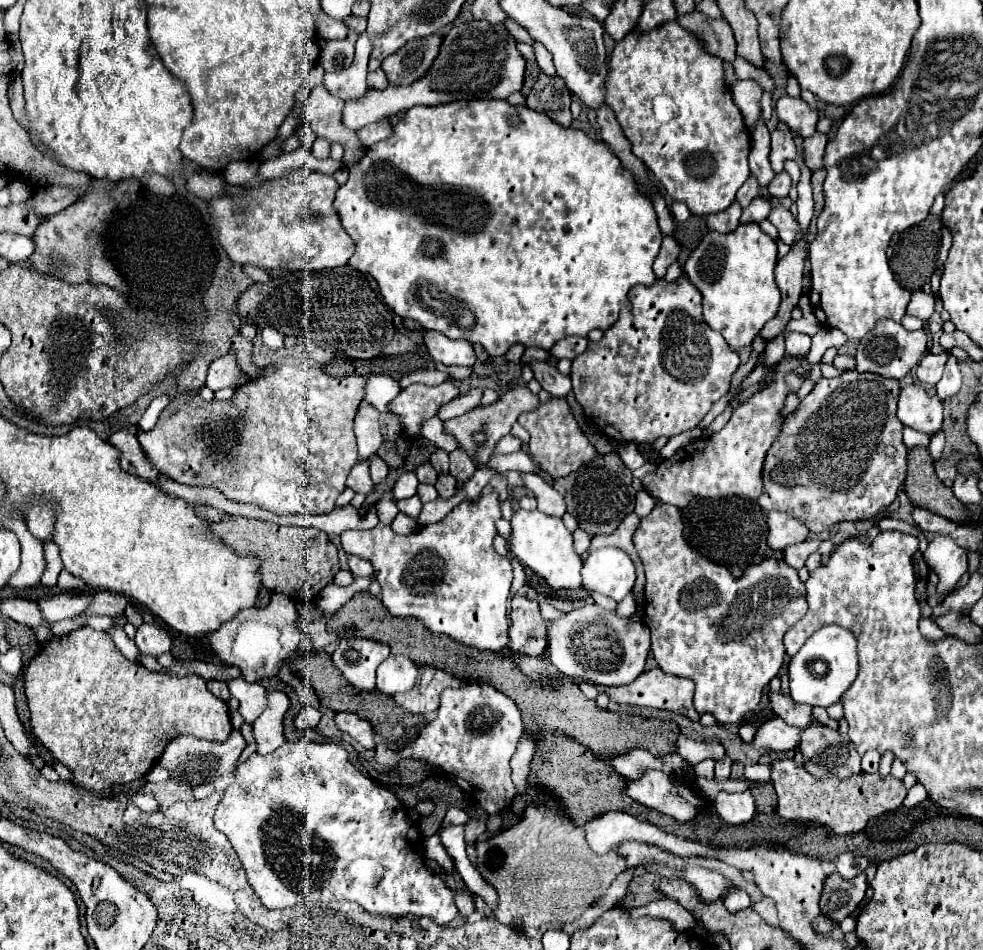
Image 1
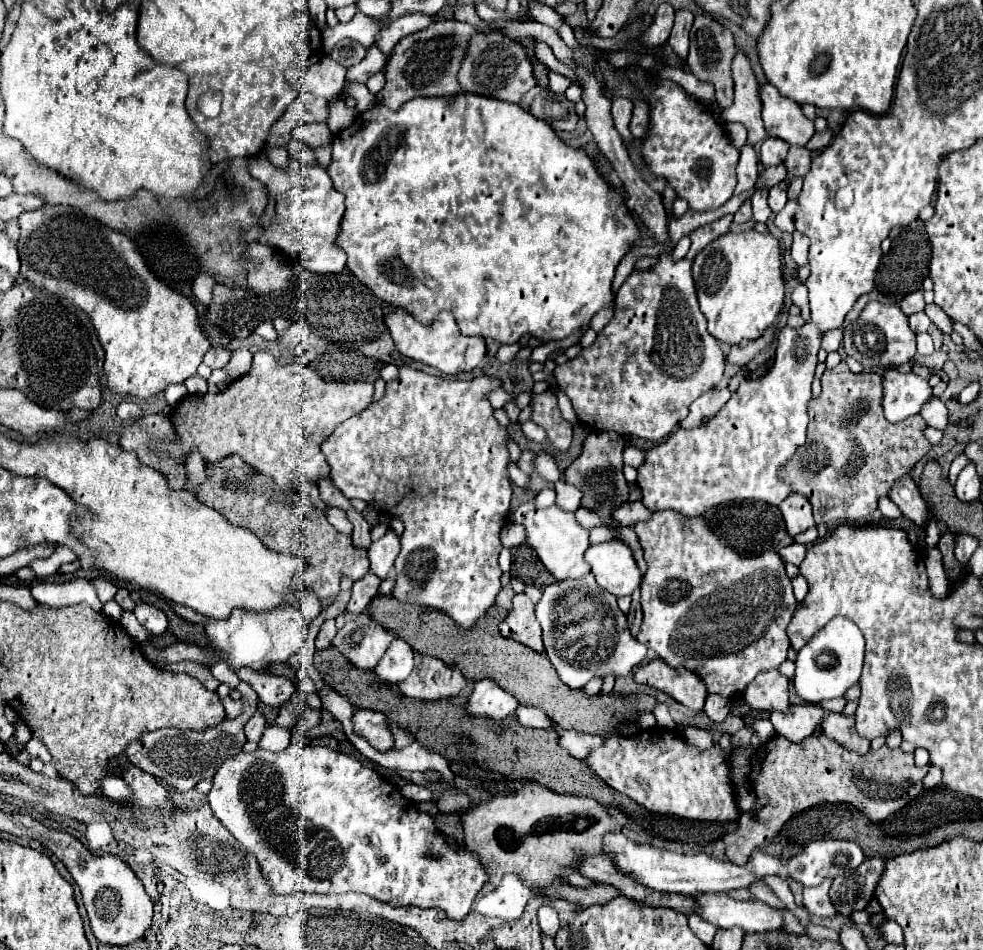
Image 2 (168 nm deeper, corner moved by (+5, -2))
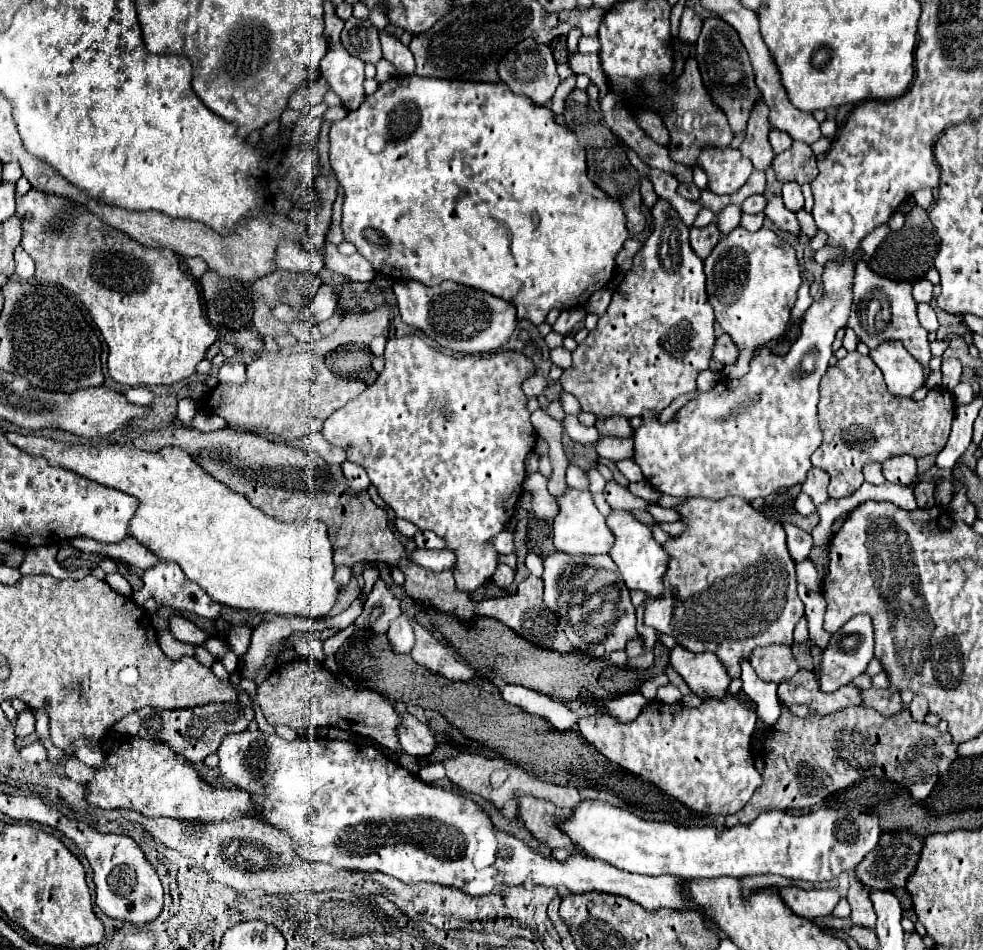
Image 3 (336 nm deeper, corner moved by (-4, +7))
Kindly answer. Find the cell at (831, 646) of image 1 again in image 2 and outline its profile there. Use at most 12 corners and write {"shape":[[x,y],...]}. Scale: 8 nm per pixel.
{"shape":[[831,619],[797,653],[793,687],[805,703],[859,681],[865,639]]}

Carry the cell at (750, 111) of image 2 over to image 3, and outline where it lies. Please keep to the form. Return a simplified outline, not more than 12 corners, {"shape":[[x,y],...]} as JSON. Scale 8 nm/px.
{"shape":[[766,104],[752,112],[738,150],[756,170],[770,168],[776,156],[768,132]]}

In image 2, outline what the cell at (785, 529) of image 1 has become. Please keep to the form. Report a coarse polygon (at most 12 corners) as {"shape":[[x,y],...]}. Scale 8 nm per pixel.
{"shape":[[789,495],[779,511],[791,537],[815,527],[811,505]]}

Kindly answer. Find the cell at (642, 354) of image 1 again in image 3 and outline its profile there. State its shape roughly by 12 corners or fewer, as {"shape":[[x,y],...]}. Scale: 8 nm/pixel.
{"shape":[[688,228],[654,232],[560,382],[596,416],[696,388],[714,310]]}

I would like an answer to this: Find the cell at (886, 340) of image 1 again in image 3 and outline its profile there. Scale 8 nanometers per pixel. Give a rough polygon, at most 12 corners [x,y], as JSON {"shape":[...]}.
{"shape":[[856,264],[848,326],[872,350],[900,340],[928,366],[910,282]]}

